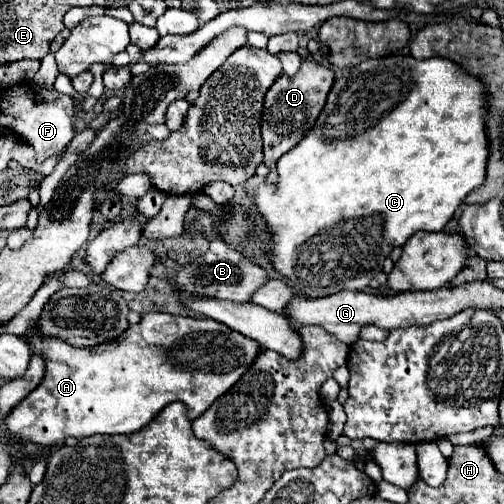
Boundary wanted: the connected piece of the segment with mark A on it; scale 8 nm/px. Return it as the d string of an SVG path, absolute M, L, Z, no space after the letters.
M146 313L134 325L112 343L100 347L70 347L60 339L40 339L38 331L28 333L32 353L42 353L46 359L46 375L42 383L24 397L4 419L6 429L12 437L42 445L46 449L58 449L68 437L84 439L94 433L136 433L150 423L168 403L182 401L188 407L188 417L196 419L202 415L220 395L224 395L248 369L260 351L260 345L228 329L214 319L196 319L168 313Z

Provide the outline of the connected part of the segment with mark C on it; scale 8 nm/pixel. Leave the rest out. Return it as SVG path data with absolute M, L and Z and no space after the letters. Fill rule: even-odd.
M388 55L382 59L366 59L364 63L352 67L348 73L338 75L328 95L328 101L314 125L314 129L286 155L278 159L278 183L262 183L256 189L256 205L266 225L272 233L272 263L290 281L298 295L304 297L326 297L342 289L364 291L374 275L382 271L384 257L398 245L404 245L416 231L442 231L456 209L462 205L464 197L486 179L486 165L490 145L486 139L486 115L490 111L490 97L484 95L482 79L466 75L462 67L454 67L450 59L414 59L412 55Z

